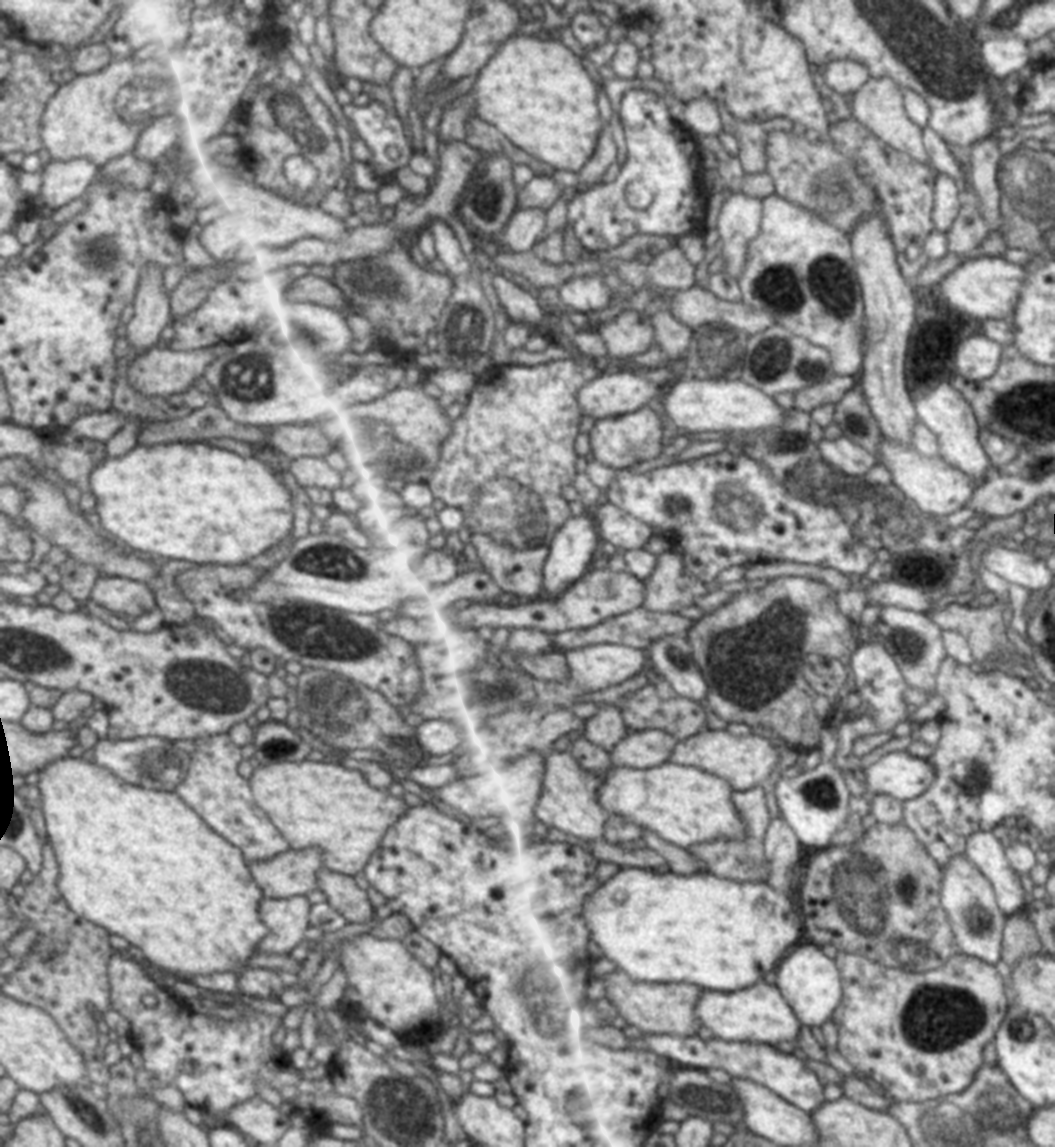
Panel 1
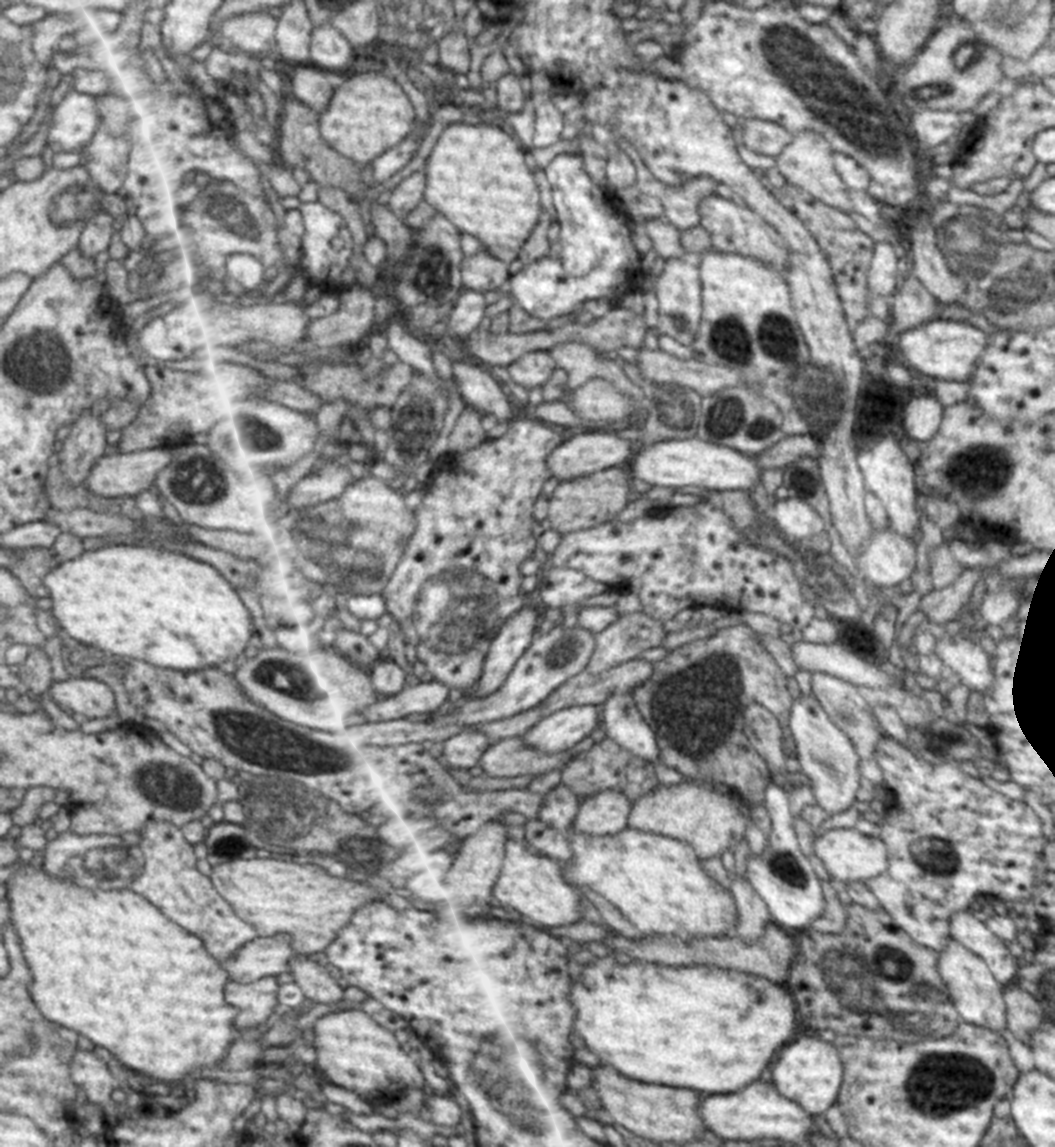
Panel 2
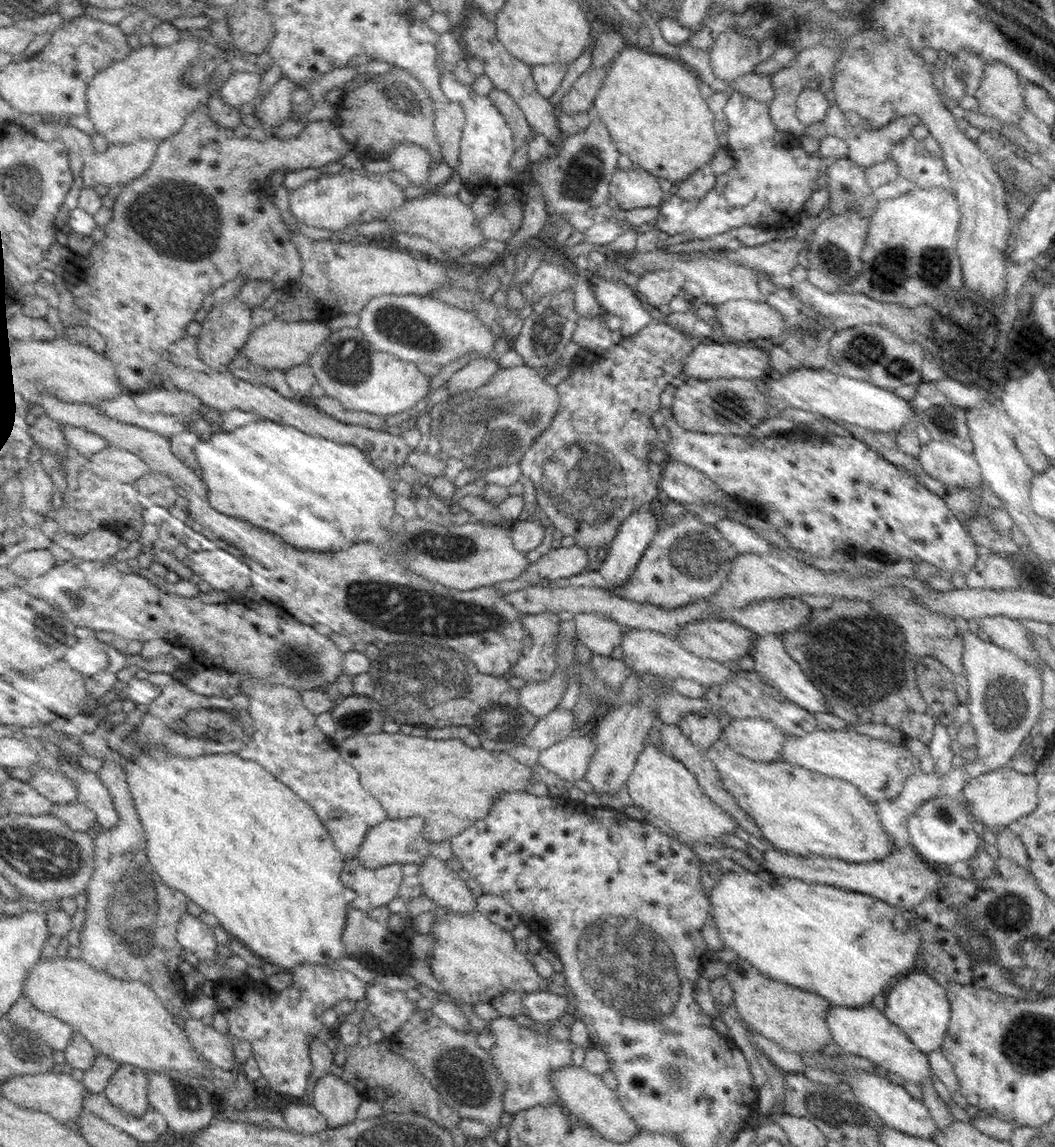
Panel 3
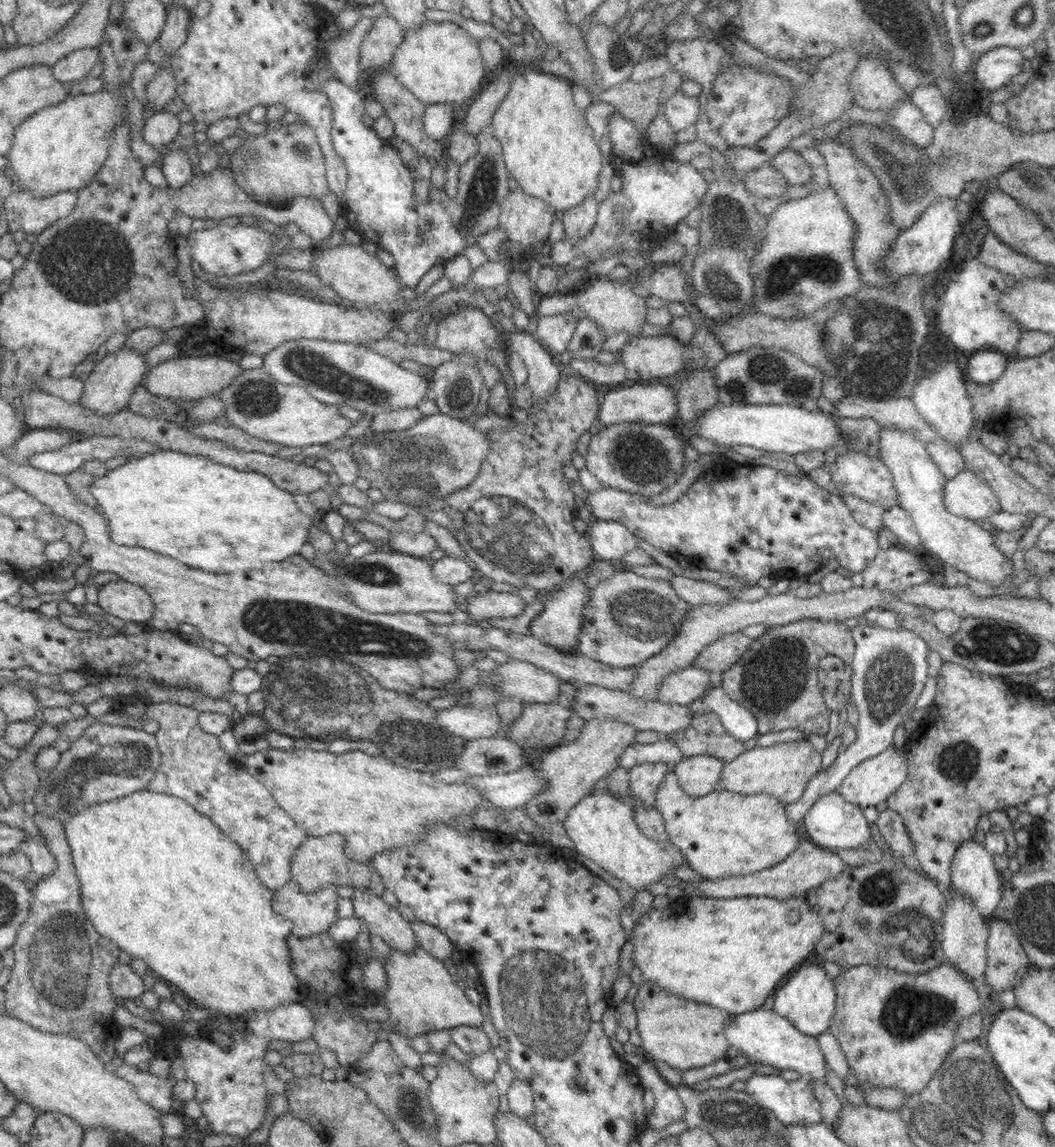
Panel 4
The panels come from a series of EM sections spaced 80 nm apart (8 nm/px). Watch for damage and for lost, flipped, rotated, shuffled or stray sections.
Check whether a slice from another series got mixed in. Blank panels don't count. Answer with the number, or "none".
none

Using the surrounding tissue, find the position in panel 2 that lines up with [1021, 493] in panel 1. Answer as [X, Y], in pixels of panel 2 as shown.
[954, 568]

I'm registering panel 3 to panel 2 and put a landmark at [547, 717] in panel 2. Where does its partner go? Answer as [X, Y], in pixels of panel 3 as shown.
[682, 620]

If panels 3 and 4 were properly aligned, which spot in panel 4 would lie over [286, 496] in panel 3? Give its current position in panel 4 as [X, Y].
[182, 521]

